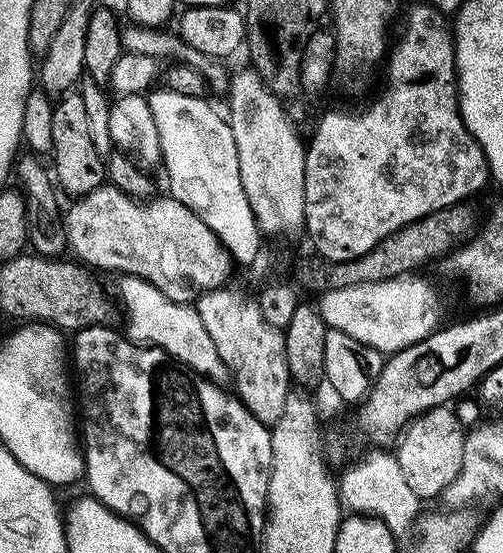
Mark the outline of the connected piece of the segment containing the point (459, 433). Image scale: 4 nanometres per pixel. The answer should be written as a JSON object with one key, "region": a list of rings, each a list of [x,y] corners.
{"region":[[[440,407],[428,413],[420,413],[402,430],[393,454],[401,465],[410,490],[420,499],[438,498],[457,479],[461,471],[461,455],[465,451],[465,428],[454,413],[454,408]]]}

